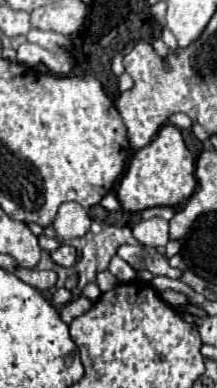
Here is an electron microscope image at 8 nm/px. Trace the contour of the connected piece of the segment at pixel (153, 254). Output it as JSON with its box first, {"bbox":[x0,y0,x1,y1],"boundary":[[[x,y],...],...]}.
{"bbox":[119,245,179,279],"boundary":[[[121,245],[119,247],[119,257],[125,259],[135,271],[147,269],[153,275],[167,275],[171,279],[179,277],[179,269],[173,269],[163,255],[155,247],[145,247],[145,245]]]}

